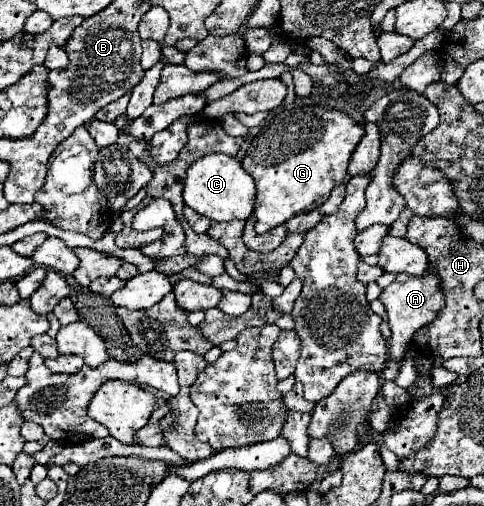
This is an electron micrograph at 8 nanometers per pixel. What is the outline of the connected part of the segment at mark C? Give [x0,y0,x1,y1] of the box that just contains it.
[183,153,255,221]

